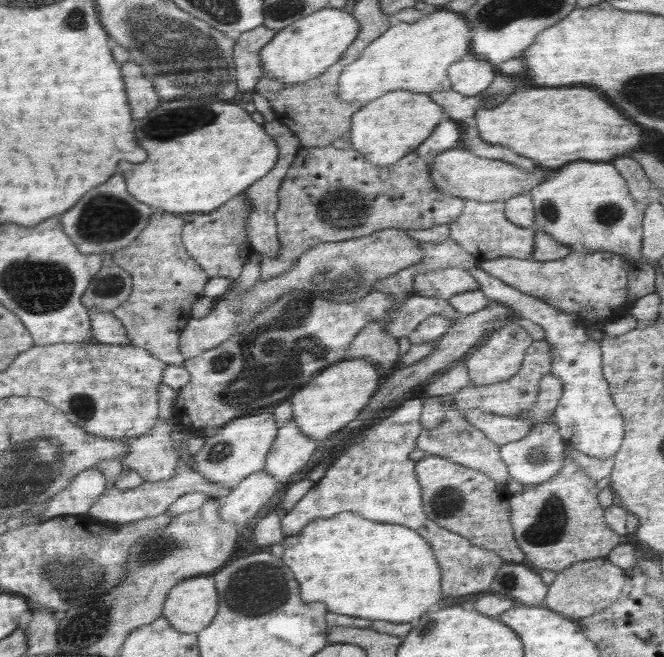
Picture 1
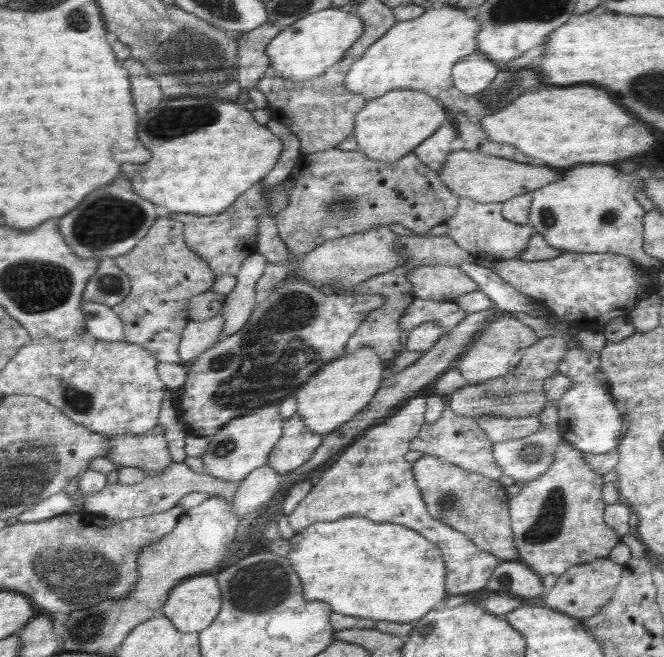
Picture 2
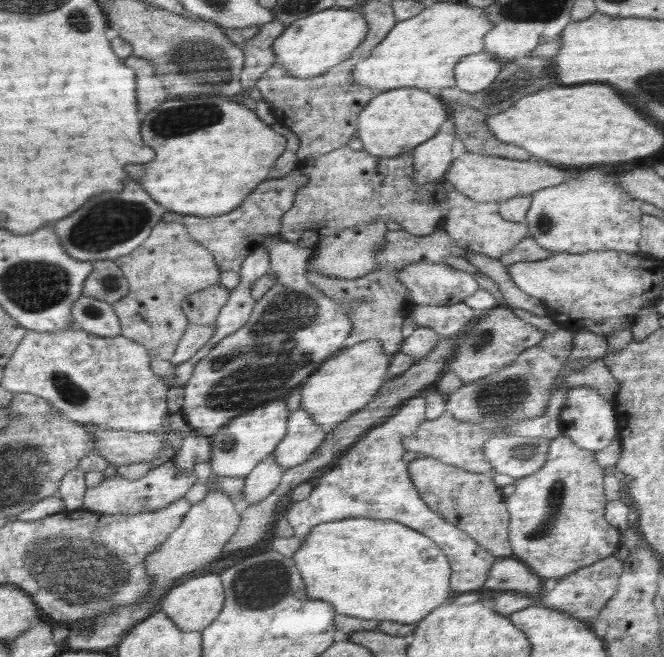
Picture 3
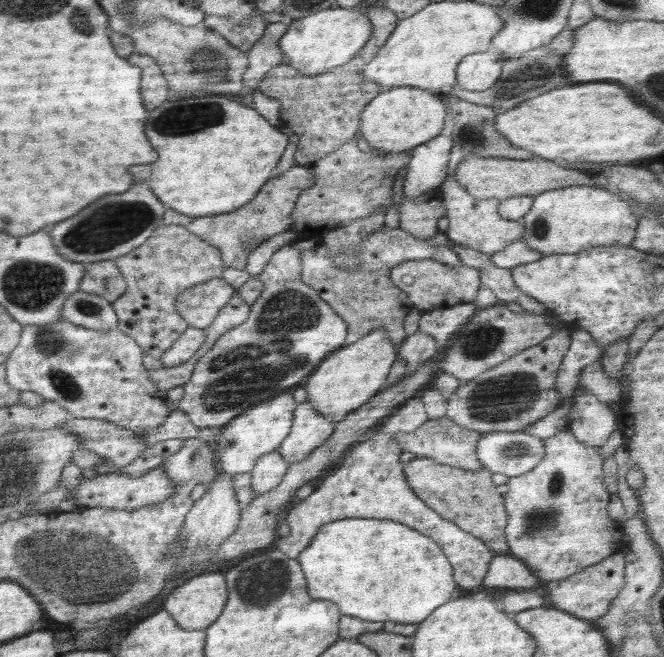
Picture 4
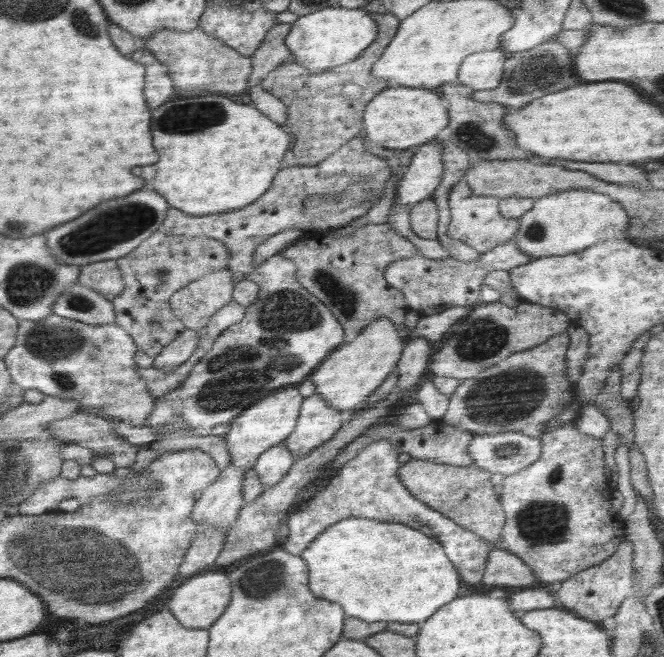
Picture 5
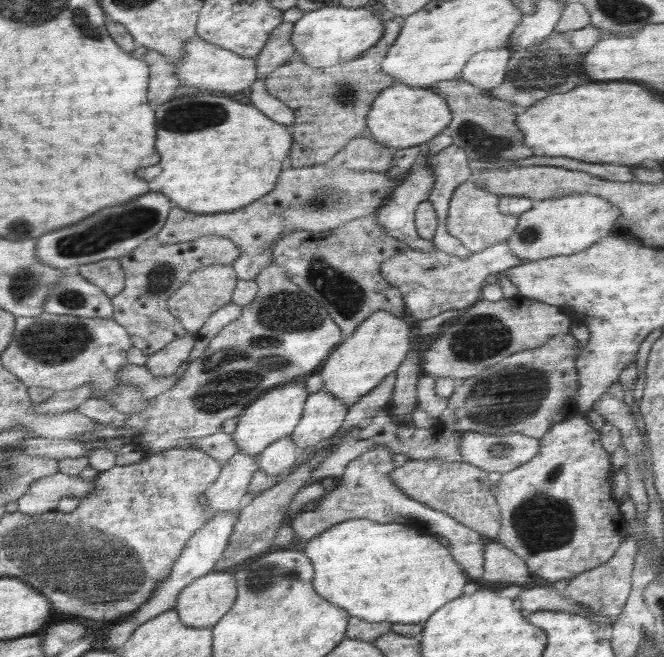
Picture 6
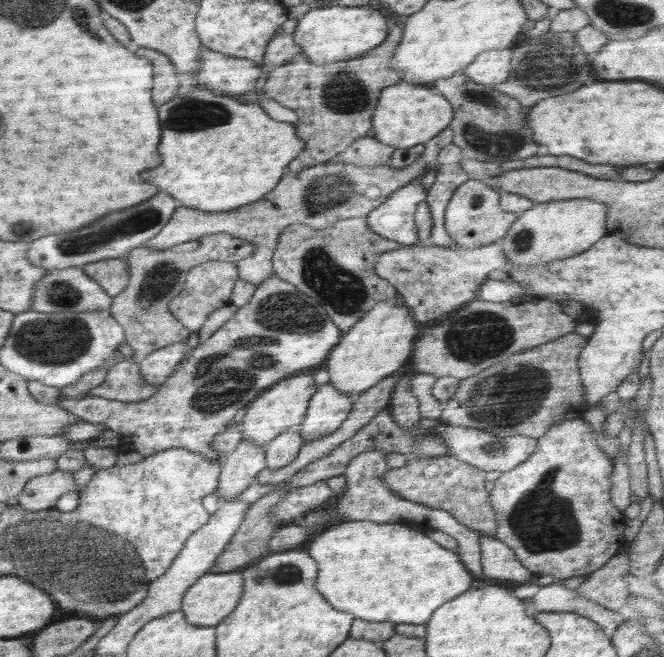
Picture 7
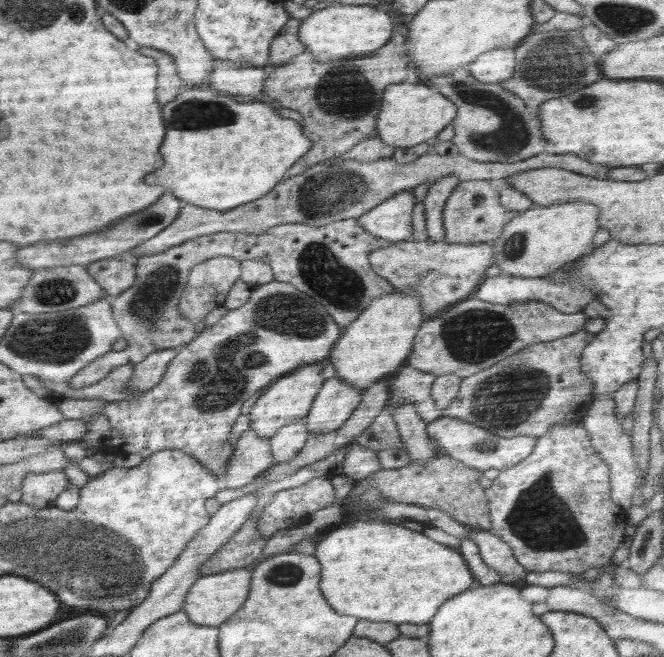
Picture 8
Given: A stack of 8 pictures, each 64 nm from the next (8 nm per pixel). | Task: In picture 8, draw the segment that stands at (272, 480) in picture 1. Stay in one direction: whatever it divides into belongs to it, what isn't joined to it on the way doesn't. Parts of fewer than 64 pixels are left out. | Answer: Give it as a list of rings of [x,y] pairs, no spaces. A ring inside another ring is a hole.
[[[307,417],[293,420],[284,425],[270,438],[271,459],[274,465],[279,465],[293,460],[296,453],[308,440]]]

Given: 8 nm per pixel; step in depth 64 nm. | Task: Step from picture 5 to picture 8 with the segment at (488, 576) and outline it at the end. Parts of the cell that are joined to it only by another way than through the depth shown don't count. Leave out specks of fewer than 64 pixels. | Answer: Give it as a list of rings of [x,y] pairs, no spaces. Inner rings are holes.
[[[472,529],[469,537],[477,544],[480,557],[486,566],[496,571],[500,580],[524,579],[527,571],[515,560],[512,549],[494,533],[482,529]]]

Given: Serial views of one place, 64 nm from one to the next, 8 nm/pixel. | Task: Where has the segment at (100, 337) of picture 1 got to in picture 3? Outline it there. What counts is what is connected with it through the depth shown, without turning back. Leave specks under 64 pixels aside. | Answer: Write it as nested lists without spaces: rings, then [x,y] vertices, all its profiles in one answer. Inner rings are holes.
[[[81,294],[72,305],[71,315],[76,329],[114,338],[121,334],[121,324],[113,305]]]

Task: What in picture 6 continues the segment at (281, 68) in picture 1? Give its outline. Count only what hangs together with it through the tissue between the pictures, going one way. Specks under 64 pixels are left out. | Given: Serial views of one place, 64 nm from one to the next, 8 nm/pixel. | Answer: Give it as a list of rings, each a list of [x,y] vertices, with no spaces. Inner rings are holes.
[[[325,6],[304,13],[293,23],[290,37],[296,49],[296,57],[312,68],[328,68],[341,62],[355,59],[372,48],[384,34],[383,21],[376,17],[370,7],[346,8],[345,6]]]

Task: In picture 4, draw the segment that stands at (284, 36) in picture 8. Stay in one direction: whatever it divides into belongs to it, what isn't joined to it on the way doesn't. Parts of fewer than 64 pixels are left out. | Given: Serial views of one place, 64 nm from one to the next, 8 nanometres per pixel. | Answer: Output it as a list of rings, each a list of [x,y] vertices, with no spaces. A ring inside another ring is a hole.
[[[283,22],[270,23],[261,38],[250,47],[246,53],[249,63],[244,74],[244,87],[256,90],[265,74],[283,62],[283,52],[277,42],[287,28],[288,25]]]

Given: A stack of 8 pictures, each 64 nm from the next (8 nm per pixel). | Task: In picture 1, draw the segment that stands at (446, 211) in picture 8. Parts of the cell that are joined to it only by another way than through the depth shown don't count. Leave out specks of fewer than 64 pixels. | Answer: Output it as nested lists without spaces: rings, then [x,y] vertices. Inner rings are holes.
[[[465,199],[460,217],[449,224],[449,238],[470,254],[474,254],[478,262],[498,257],[530,259],[535,247],[536,230],[533,227],[522,228],[509,222],[504,214],[504,206],[503,200],[480,202]]]

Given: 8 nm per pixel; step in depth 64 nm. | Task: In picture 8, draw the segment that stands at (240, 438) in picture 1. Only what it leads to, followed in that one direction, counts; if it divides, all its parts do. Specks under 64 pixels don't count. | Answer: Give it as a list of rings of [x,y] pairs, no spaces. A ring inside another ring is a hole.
[[[328,360],[300,366],[292,373],[282,376],[262,392],[250,410],[250,426],[260,438],[271,438],[280,428],[290,424],[293,420],[300,420],[307,416],[321,384],[325,381],[321,375]]]

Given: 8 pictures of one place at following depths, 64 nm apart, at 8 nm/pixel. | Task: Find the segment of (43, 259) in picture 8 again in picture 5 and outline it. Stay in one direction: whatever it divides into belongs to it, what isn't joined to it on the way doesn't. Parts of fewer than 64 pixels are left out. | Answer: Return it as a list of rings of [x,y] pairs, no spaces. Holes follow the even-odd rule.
[[[146,186],[124,198],[102,202],[84,212],[80,218],[54,226],[50,232],[46,232],[49,251],[60,264],[67,265],[83,266],[103,260],[118,260],[161,228],[170,208],[166,202],[168,200],[161,194]]]

